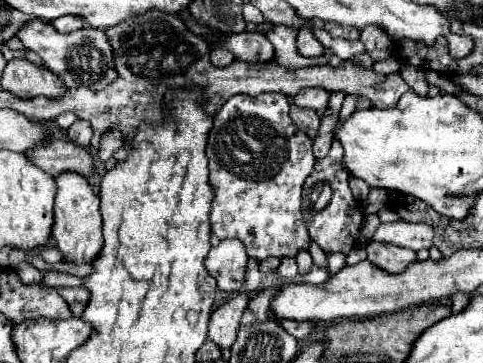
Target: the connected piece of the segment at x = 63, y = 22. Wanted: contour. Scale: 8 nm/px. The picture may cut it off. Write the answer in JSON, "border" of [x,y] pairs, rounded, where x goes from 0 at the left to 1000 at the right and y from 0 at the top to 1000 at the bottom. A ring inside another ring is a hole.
{"border":[[[128,44],[128,50],[112,55],[112,61],[108,61],[108,72],[112,72],[112,77],[120,77],[120,88],[137,94],[137,88],[153,88],[153,83],[174,77],[178,66],[174,66],[174,55],[170,55],[170,50],[161,50],[161,44]]]}

